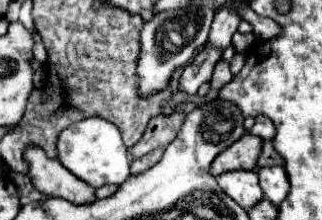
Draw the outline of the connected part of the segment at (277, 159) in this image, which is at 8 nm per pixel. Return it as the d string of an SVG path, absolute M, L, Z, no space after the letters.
M263 142L263 150L261 150L261 156L259 156L257 164L259 164L259 166L275 166L275 164L281 166L283 160L281 160L281 156L271 148L271 142Z

